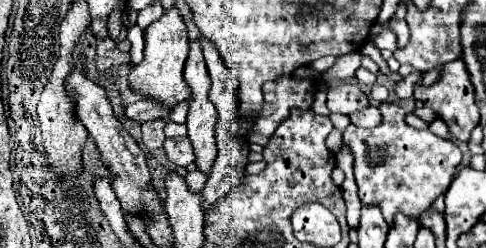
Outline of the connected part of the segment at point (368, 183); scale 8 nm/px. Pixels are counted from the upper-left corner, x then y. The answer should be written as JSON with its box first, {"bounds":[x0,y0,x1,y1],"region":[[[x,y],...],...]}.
{"bounds":[344,102,462,224],"region":[[[382,102],[380,112],[384,120],[376,128],[363,129],[350,124],[344,132],[344,144],[354,152],[354,176],[362,204],[378,202],[384,218],[392,224],[396,212],[418,218],[438,194],[446,192],[462,160],[462,152],[452,140],[444,140],[430,130],[414,130],[408,126],[406,114],[398,104]]]}

